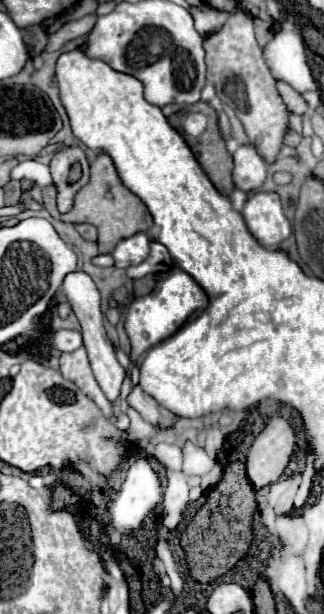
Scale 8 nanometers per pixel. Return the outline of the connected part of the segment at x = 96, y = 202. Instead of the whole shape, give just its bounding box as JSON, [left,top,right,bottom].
[59,154,153,252]

